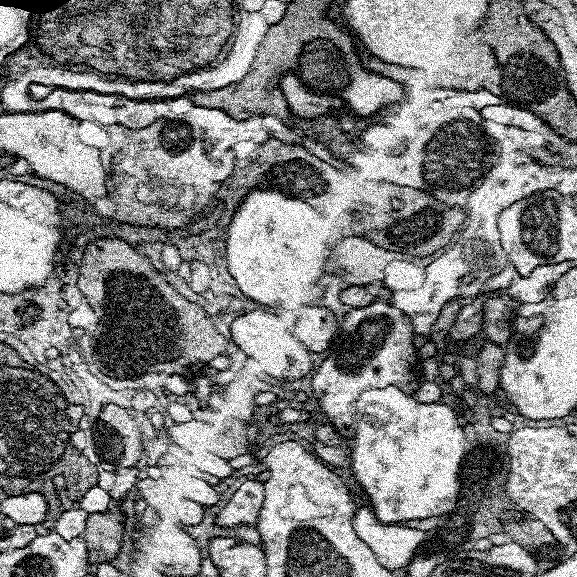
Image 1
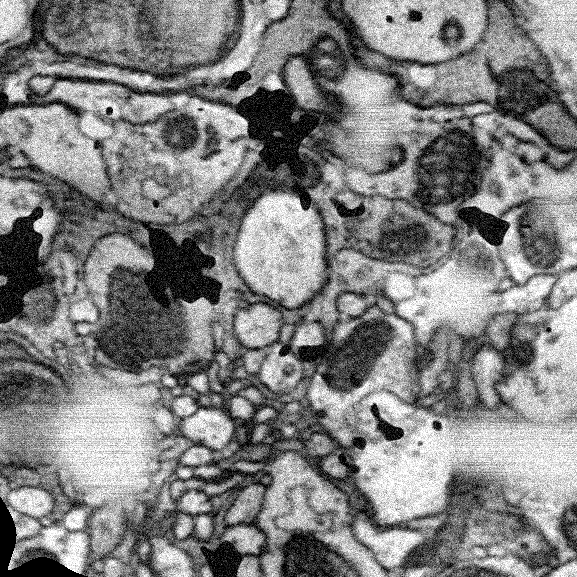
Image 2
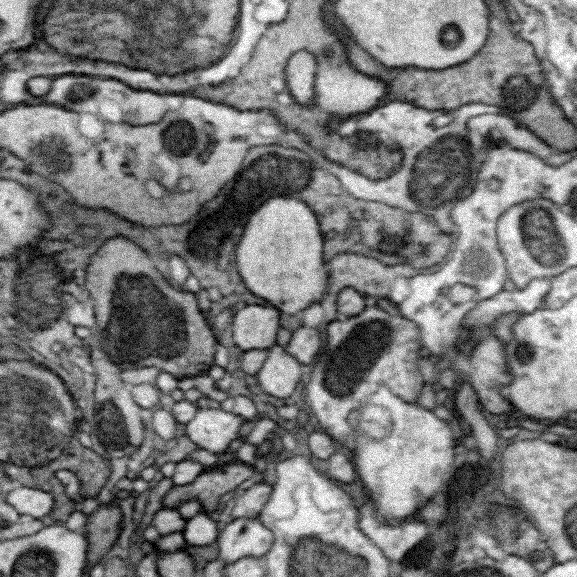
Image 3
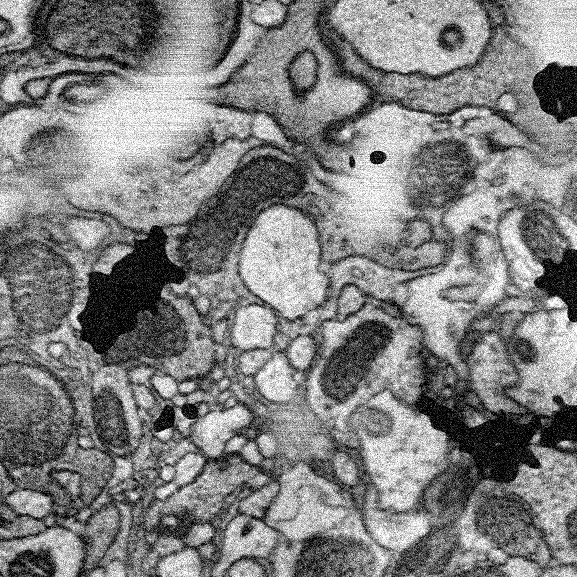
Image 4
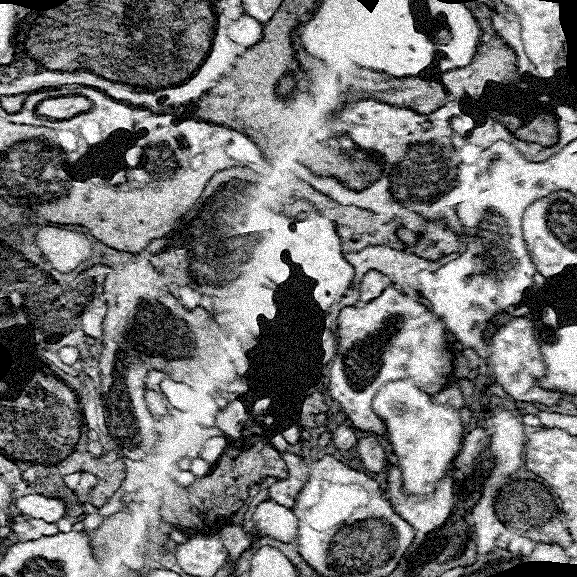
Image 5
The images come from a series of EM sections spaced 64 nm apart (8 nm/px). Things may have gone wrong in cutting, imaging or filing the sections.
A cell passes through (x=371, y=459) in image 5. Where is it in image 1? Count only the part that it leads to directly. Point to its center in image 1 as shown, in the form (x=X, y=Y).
(x=335, y=457)

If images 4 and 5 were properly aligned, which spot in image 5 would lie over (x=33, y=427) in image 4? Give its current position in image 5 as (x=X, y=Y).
(x=45, y=431)

